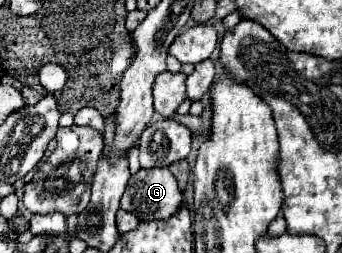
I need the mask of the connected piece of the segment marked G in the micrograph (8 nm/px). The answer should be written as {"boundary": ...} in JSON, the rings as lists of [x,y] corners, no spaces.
{"boundary":[[[169,168],[139,170],[129,178],[121,208],[135,214],[141,222],[167,220],[181,206],[183,194]]]}

